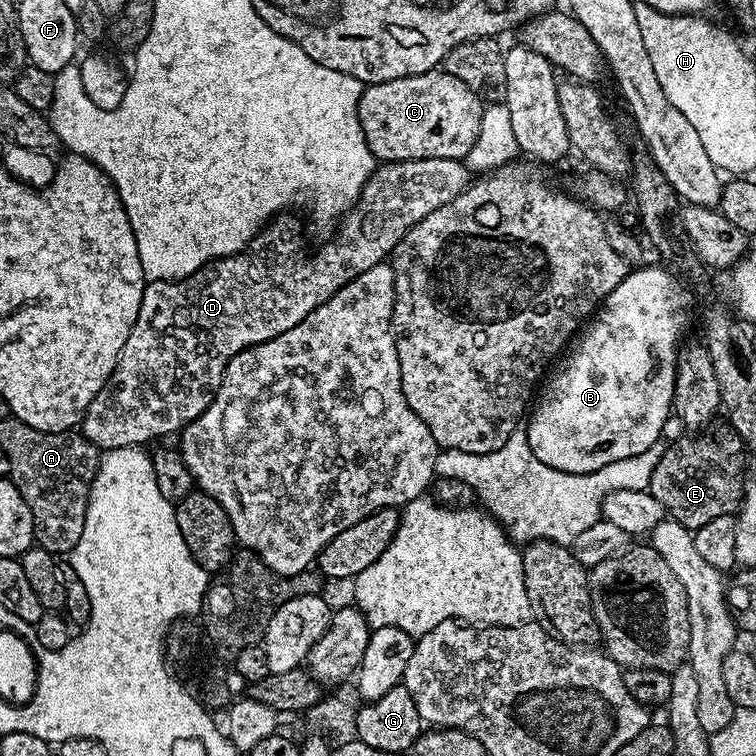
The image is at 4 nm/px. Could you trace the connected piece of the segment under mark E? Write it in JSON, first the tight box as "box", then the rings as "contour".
{"box":[646,427,746,530],"contour":[[[713,427],[707,434],[693,435],[696,436],[693,440],[680,440],[673,448],[665,447],[658,466],[654,466],[654,474],[650,474],[650,482],[646,489],[648,493],[663,506],[665,513],[671,519],[690,530],[706,526],[706,522],[710,522],[713,518],[733,515],[740,507],[740,497],[744,494],[746,479],[746,471],[744,472],[746,452],[740,437],[731,427],[723,427]]]}

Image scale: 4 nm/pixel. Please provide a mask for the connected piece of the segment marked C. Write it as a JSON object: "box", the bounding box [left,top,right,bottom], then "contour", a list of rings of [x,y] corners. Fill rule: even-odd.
{"box":[356,70,485,162],"contour":[[[433,70],[418,76],[367,85],[364,93],[360,95],[356,109],[368,149],[377,161],[395,162],[426,158],[463,161],[480,133],[480,119],[485,105],[481,97],[477,96],[474,90],[470,90],[464,82],[458,82],[458,78],[454,78],[446,71]]]}

